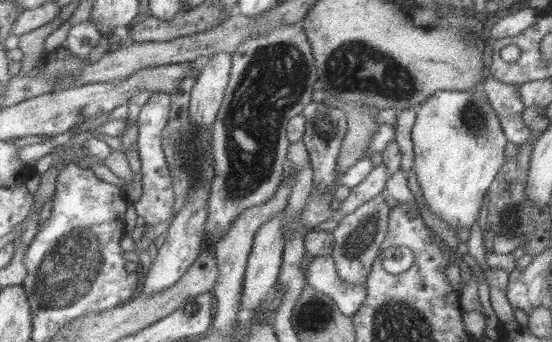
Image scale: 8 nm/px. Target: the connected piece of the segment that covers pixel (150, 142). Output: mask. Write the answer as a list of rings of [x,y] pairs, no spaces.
[[[159,91],[147,102],[140,119],[139,154],[143,164],[141,170],[143,174],[143,196],[135,205],[137,213],[144,217],[149,225],[157,226],[157,224],[169,221],[176,211],[178,196],[164,144],[164,131],[171,121],[172,113],[173,98],[171,93]]]

